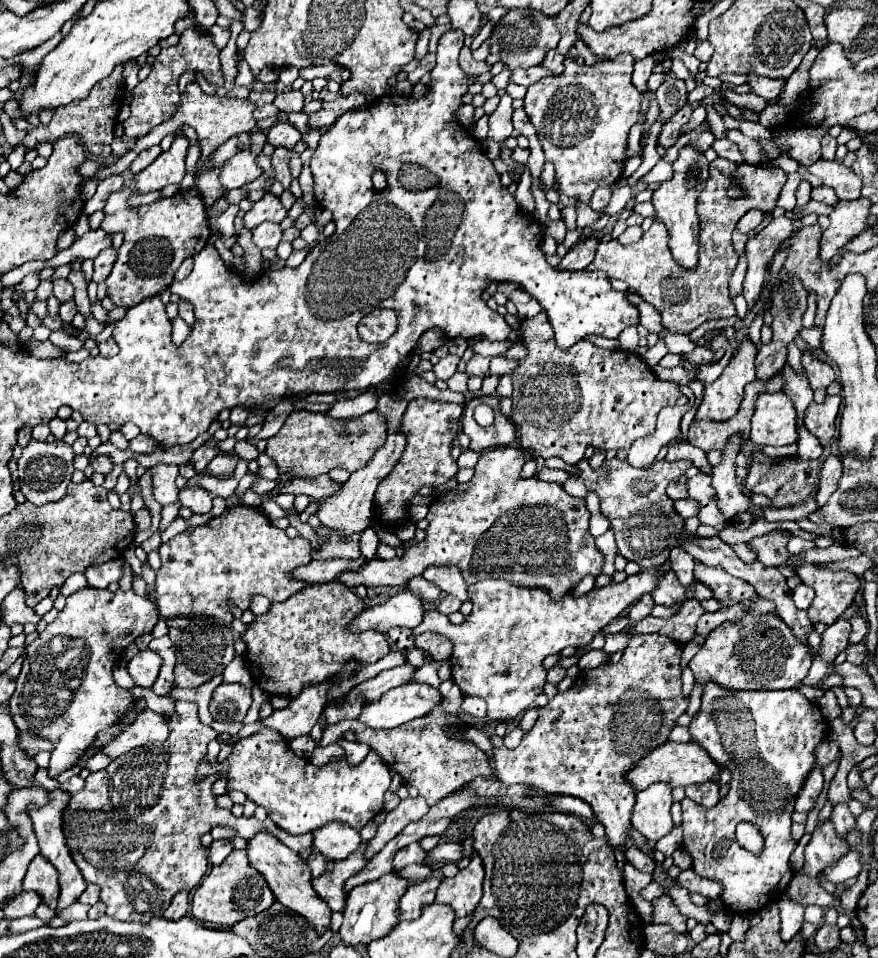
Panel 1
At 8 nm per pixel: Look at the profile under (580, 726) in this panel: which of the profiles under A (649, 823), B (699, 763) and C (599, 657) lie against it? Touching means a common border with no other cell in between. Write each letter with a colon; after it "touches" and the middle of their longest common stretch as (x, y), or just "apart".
A: touches (632, 808)
B: touches (636, 762)
C: touches (595, 667)

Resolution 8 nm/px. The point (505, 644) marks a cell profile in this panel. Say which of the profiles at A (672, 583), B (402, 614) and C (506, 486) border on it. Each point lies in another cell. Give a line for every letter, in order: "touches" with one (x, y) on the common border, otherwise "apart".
A: touches (658, 578)
B: touches (421, 621)
C: touches (521, 586)

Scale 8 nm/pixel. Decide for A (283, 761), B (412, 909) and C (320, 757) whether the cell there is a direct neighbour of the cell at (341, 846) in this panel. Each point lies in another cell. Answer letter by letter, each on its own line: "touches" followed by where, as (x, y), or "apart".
A: touches (340, 821)
B: apart
C: apart

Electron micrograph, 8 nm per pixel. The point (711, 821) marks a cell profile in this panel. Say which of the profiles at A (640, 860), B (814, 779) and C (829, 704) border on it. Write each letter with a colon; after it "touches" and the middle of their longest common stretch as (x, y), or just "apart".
A: apart
B: touches (801, 787)
C: touches (821, 713)

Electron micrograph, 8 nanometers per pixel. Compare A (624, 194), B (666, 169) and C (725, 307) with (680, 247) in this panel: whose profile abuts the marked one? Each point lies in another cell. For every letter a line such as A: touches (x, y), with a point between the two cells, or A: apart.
A: apart
B: touches (672, 176)
C: touches (698, 234)

